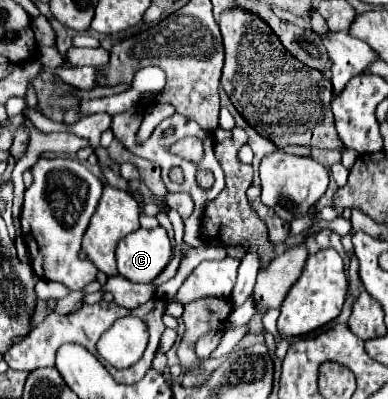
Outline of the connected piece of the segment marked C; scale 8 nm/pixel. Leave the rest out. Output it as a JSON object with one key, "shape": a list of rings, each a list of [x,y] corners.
{"shape":[[[164,227],[138,229],[118,243],[118,273],[134,283],[154,281],[172,257],[172,243]]]}

